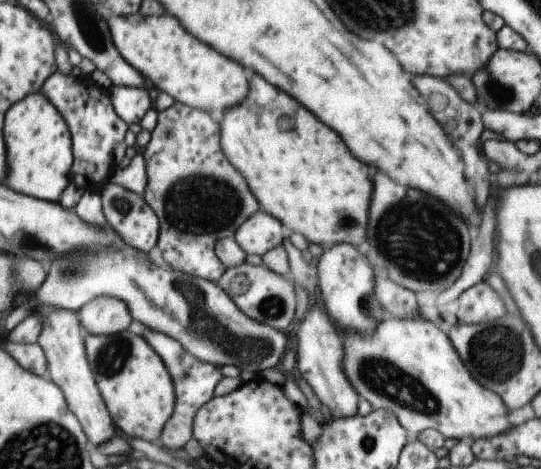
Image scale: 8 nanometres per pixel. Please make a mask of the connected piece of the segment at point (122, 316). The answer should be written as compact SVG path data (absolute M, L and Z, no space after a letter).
M100 296L81 310L84 329L91 334L114 336L128 331L134 324L126 300L114 296Z

